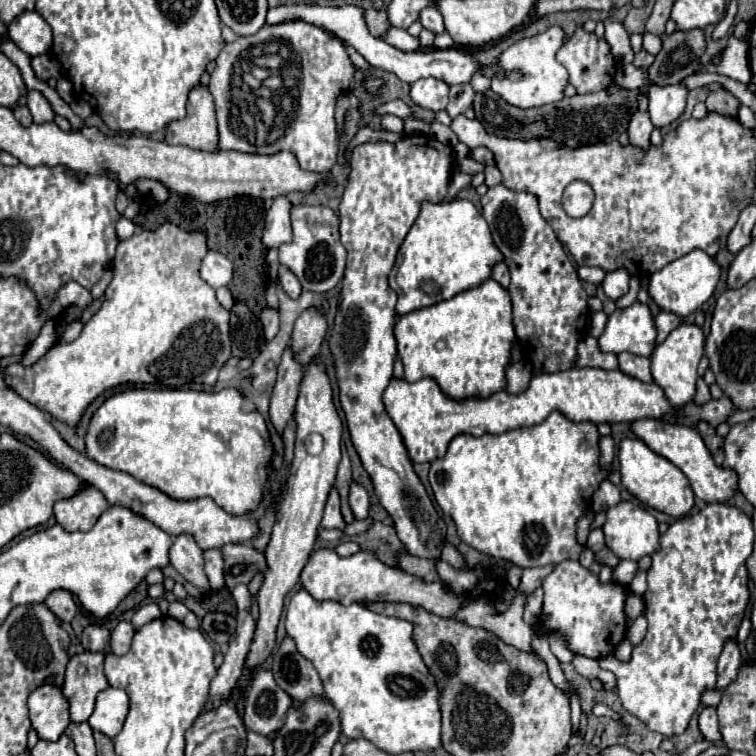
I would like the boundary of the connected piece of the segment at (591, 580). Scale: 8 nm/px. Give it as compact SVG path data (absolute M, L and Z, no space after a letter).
M562 561L544 579L544 603L538 617L542 633L560 633L568 641L568 649L574 655L590 659L602 659L616 651L622 639L626 639L626 613L624 603L630 589L620 583L600 583L598 575L582 567L578 561Z

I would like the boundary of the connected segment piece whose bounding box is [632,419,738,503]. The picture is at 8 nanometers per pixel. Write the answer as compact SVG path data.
M640 419L632 423L632 431L640 437L654 453L670 459L688 477L696 499L704 503L726 503L734 497L738 489L738 475L732 469L722 469L714 463L710 449L696 429L686 429L686 425L662 425L658 419Z

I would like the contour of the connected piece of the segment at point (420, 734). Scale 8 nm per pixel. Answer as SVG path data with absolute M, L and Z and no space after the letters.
M308 591L292 595L286 611L286 631L296 641L300 655L304 655L318 671L324 685L324 695L340 711L342 733L348 739L368 739L378 749L398 755L406 751L434 751L442 747L440 739L440 691L436 679L424 665L416 643L412 639L412 623L372 613L360 603L342 605L336 601L316 601Z

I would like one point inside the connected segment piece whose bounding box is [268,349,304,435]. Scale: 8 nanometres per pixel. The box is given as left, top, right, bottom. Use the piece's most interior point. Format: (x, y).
(287, 387)

